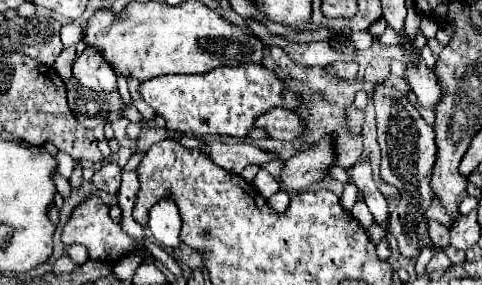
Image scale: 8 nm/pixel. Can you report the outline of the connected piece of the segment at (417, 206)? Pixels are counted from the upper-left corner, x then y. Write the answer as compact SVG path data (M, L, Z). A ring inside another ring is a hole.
M386 84L376 86L374 90L374 106L376 106L376 122L378 122L378 144L382 148L382 178L400 190L400 204L390 214L388 228L396 236L402 246L402 230L414 228L414 220L422 218L428 210L428 204L436 200L434 190L430 188L434 162L436 162L436 142L434 128L424 122L420 112L394 88Z

